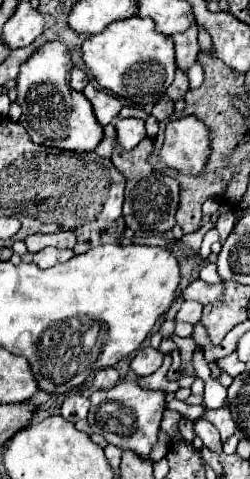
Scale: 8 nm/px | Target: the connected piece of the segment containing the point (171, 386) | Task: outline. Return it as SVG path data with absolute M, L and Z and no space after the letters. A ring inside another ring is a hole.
M164 355L162 367L152 373L152 375L148 375L148 377L140 377L140 385L142 385L144 389L162 389L164 392L173 393L178 391L180 385L178 385L176 381L168 381L168 377L166 377L170 365L172 365L172 357L170 357L170 355Z

